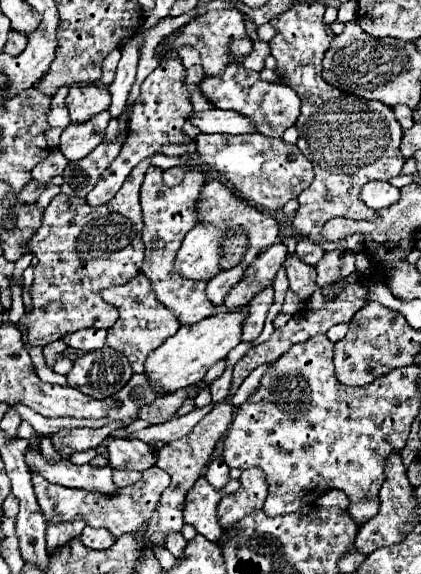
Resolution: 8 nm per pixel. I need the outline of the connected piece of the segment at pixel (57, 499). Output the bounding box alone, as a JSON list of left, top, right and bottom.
[32,466,170,544]

